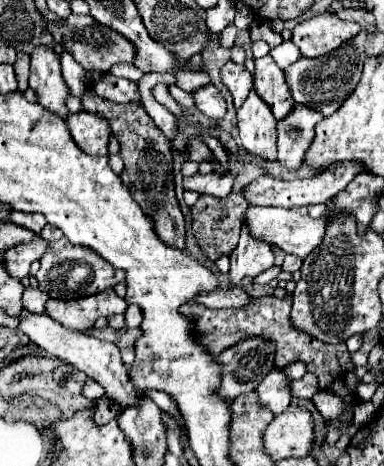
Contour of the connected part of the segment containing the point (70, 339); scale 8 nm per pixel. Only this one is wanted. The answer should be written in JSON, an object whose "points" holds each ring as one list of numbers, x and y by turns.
{"points":[[27,311,19,319,21,319,19,329,31,339,33,345,47,351,51,357,57,357,57,359,61,359,65,363,71,363,79,371,87,373,91,379,101,383,103,389,105,389,105,395,113,397,113,401,117,401,123,409,137,401,139,393,133,393,133,385,129,385,127,365,121,361,117,345,113,345,109,341,95,339,95,337,87,337,85,333,73,333,69,329,63,329,63,325,49,319,47,313,29,313]]}

